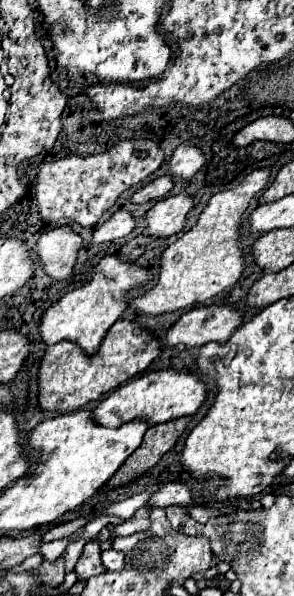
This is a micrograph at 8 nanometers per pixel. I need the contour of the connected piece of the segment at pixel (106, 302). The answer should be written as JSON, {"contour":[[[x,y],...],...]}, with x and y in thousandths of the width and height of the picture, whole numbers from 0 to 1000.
{"contour":[[[354,430],[313,453],[313,466],[293,477],[272,477],[245,490],[218,493],[204,503],[177,507],[170,517],[136,534],[136,564],[150,577],[190,577],[204,570],[259,574],[299,597],[320,594],[367,557],[367,550],[415,530],[429,517],[429,497],[449,480],[483,480],[510,463],[490,450],[415,440],[388,430]]]}

